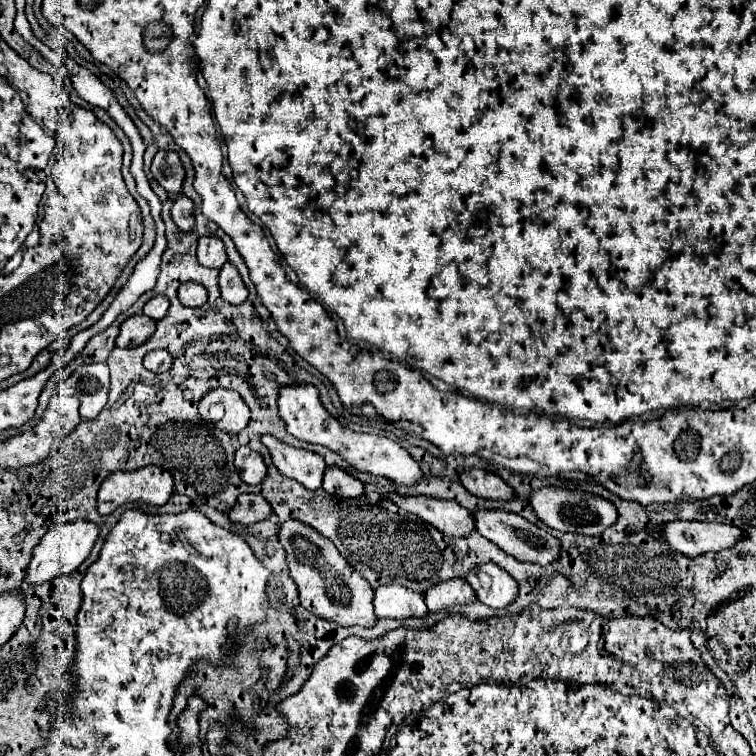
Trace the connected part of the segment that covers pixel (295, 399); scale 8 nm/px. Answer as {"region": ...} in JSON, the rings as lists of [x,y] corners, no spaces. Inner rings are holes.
{"region":[[[290,385],[282,387],[280,397],[278,397],[278,407],[280,407],[280,417],[286,423],[288,433],[292,433],[296,439],[314,443],[314,445],[324,445],[338,455],[342,455],[356,471],[370,473],[374,477],[384,477],[396,487],[414,487],[422,483],[424,473],[420,471],[420,465],[410,457],[410,453],[400,447],[396,441],[384,437],[384,435],[368,435],[368,433],[356,433],[348,427],[342,427],[320,403],[318,399],[318,389],[312,385]]]}

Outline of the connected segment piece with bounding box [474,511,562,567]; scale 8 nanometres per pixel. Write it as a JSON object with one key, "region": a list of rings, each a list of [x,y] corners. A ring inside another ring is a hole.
{"region":[[[476,511],[474,513],[476,519],[476,531],[480,535],[484,535],[486,539],[490,539],[494,545],[498,545],[502,551],[506,551],[508,555],[512,555],[518,561],[524,563],[534,563],[540,567],[546,567],[550,563],[554,563],[556,559],[560,559],[560,543],[556,537],[552,537],[548,531],[534,527],[534,523],[526,521],[524,517],[516,515],[516,513],[504,513],[504,511]]]}

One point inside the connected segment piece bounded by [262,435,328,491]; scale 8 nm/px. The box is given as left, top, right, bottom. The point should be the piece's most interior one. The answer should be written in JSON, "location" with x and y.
{"location":[306,467]}

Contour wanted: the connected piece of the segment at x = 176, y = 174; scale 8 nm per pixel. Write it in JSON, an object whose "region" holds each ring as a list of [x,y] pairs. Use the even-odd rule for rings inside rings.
{"region":[[[160,149],[152,161],[152,175],[158,181],[158,185],[168,193],[182,193],[182,181],[184,181],[184,169],[180,163],[180,157],[174,151]]]}

